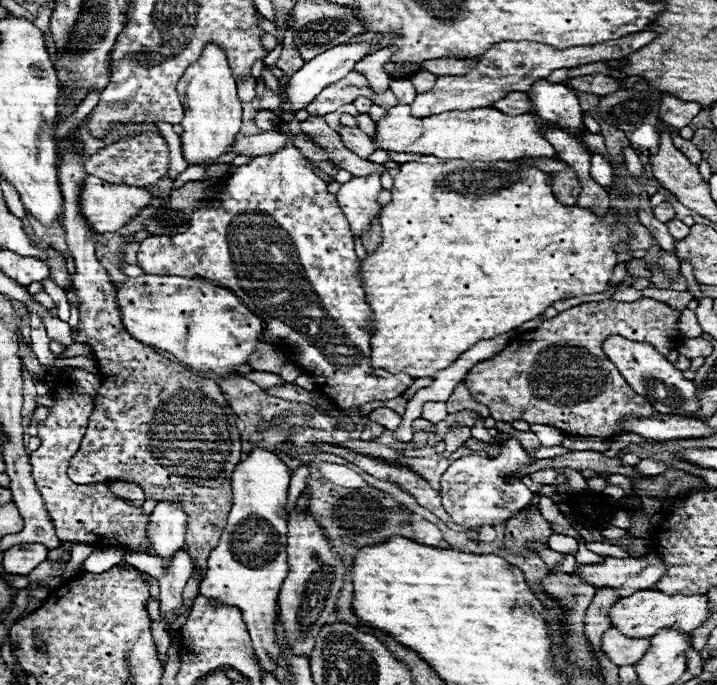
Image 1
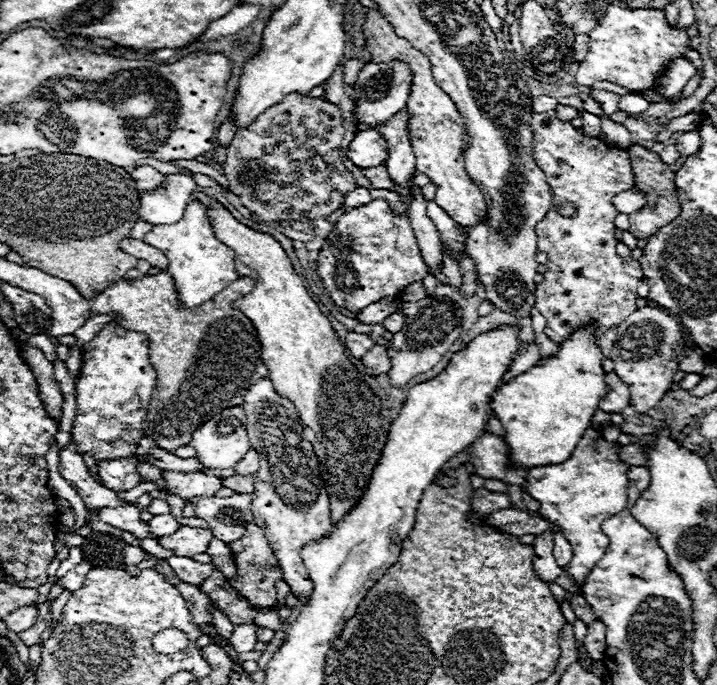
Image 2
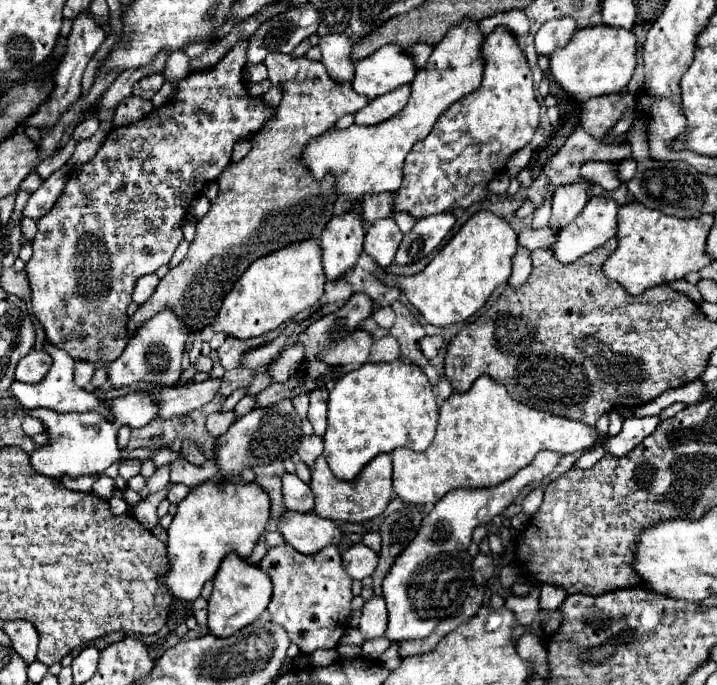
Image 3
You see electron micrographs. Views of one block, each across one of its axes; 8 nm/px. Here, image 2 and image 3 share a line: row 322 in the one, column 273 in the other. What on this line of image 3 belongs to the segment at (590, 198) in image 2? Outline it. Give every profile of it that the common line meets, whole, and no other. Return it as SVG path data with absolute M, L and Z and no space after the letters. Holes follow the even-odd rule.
M290 544L274 546L266 552L260 566L272 578L274 596L268 612L272 620L286 628L290 640L302 650L312 654L318 648L336 648L340 638L346 634L350 622L350 592L352 578L342 568L342 548L326 546L320 552L306 556L296 552Z

